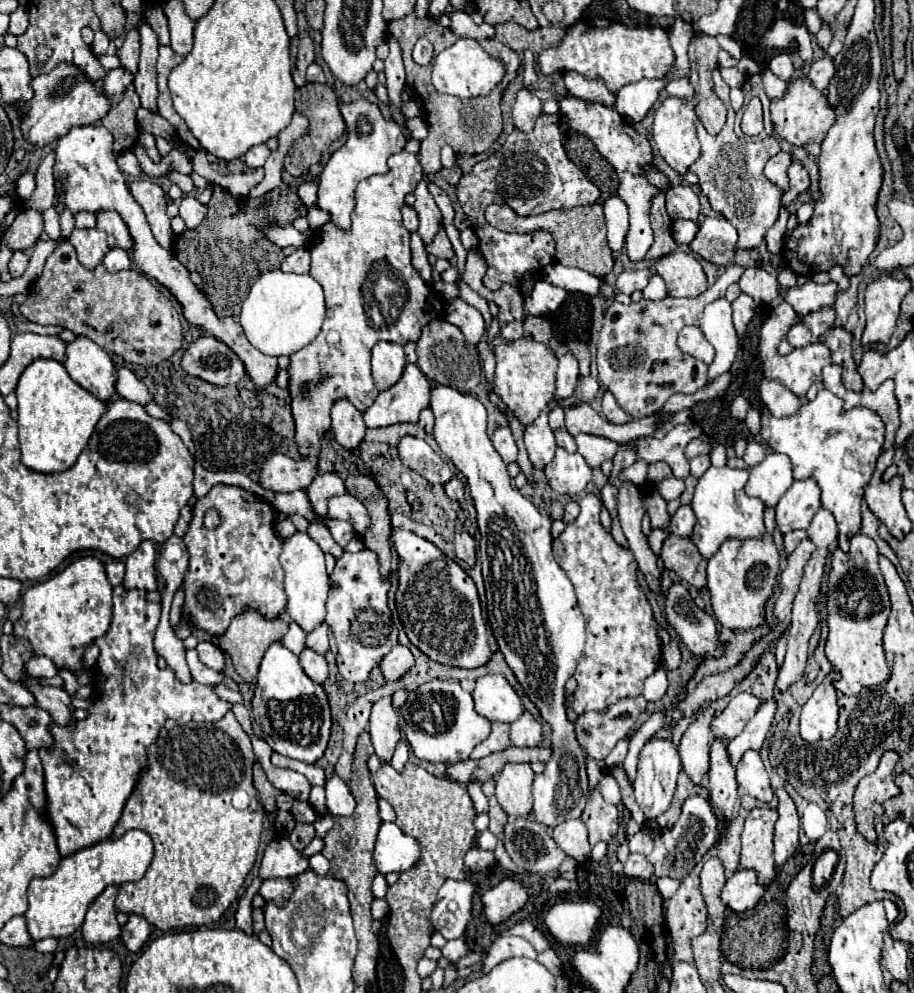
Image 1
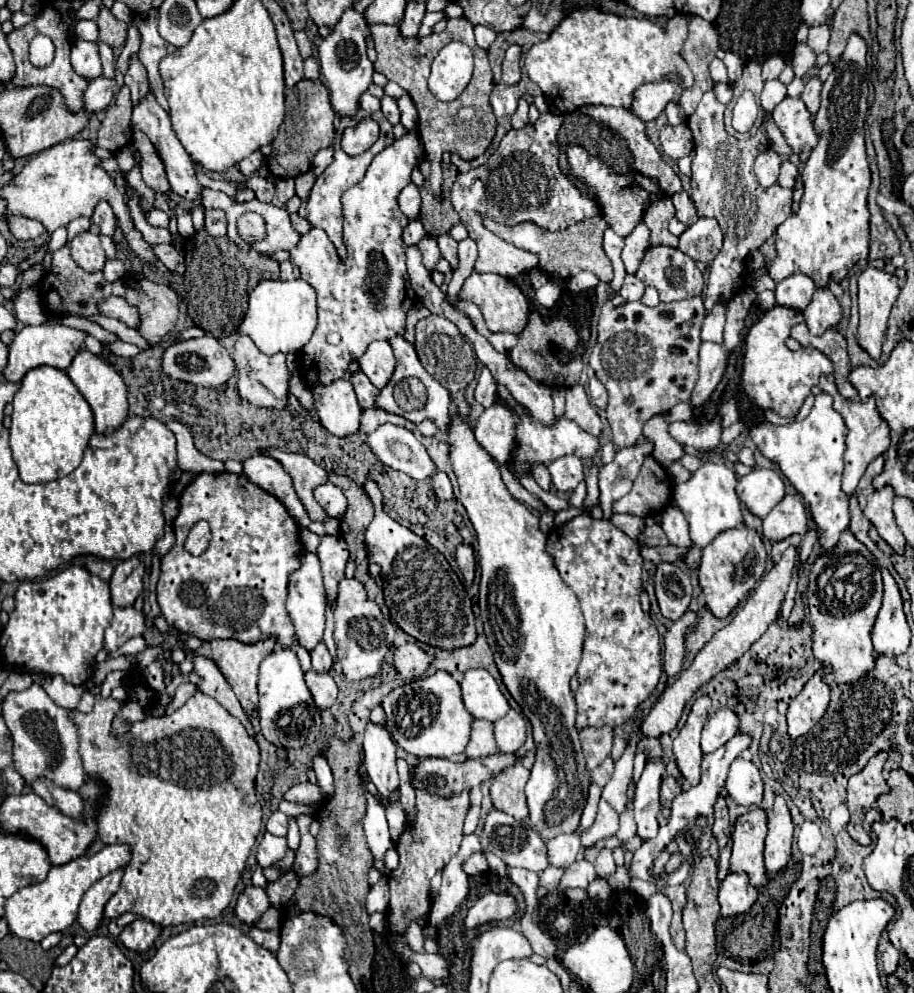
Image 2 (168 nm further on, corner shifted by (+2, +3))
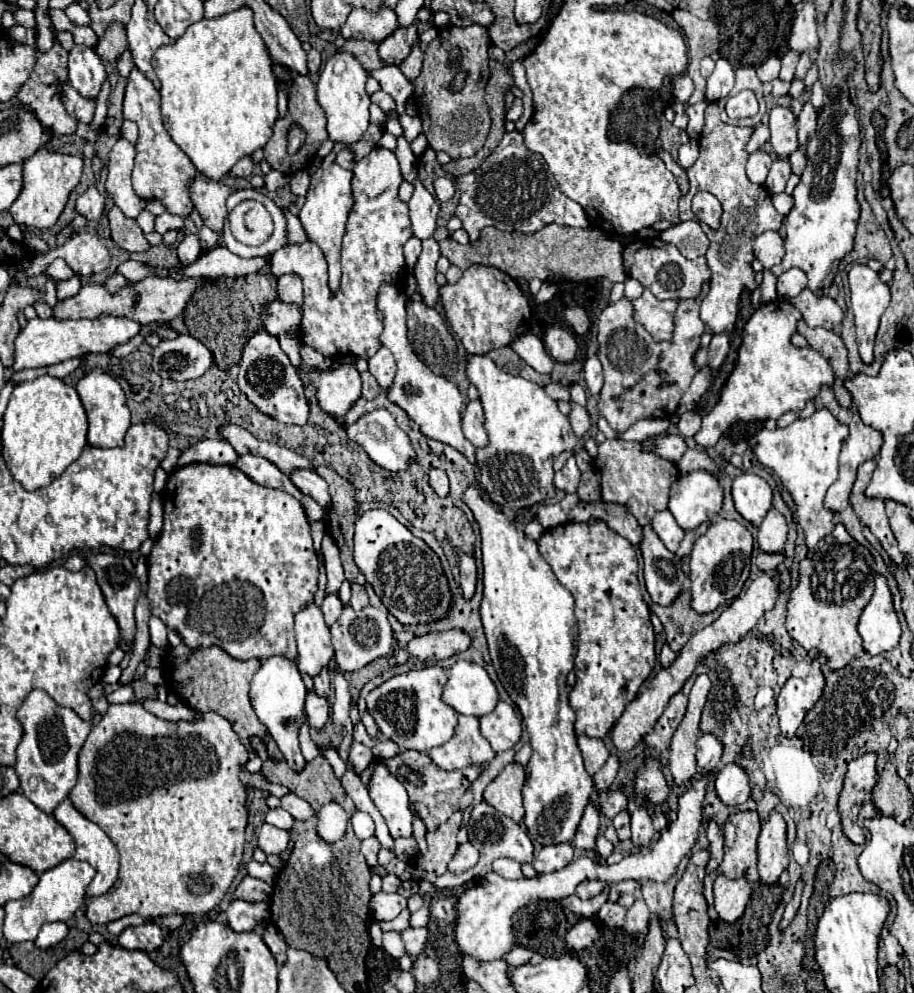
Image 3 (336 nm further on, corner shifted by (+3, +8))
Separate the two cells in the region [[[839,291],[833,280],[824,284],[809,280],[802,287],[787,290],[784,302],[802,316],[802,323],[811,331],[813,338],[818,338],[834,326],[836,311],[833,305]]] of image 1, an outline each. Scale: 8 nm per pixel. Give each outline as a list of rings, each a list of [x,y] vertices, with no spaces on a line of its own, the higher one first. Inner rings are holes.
[[[809,280],[802,287],[795,286],[787,290],[787,294],[784,295],[784,302],[789,303],[798,315],[805,317],[805,315],[821,310],[823,307],[835,305],[835,298],[839,291],[837,283],[833,280],[824,284]]]
[[[833,306],[823,307],[821,310],[814,311],[814,313],[809,313],[809,315],[802,317],[802,323],[811,331],[813,338],[821,337],[823,333],[834,326],[835,312]]]

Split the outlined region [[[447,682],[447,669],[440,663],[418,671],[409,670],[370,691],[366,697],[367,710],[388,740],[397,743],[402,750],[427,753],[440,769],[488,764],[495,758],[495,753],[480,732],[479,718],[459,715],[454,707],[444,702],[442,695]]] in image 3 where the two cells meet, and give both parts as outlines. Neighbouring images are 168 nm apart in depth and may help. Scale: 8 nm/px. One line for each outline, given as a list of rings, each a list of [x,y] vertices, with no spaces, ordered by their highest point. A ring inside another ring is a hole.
[[[440,663],[418,671],[409,670],[370,691],[366,697],[367,710],[374,717],[381,733],[397,743],[399,748],[427,753],[450,741],[458,727],[458,711],[442,699],[447,682],[447,669],[443,669]]]
[[[459,715],[458,727],[456,733],[446,742],[445,745],[439,745],[427,752],[430,759],[440,767],[440,769],[462,769],[470,765],[485,765],[495,758],[490,743],[480,732],[479,718],[474,716]]]

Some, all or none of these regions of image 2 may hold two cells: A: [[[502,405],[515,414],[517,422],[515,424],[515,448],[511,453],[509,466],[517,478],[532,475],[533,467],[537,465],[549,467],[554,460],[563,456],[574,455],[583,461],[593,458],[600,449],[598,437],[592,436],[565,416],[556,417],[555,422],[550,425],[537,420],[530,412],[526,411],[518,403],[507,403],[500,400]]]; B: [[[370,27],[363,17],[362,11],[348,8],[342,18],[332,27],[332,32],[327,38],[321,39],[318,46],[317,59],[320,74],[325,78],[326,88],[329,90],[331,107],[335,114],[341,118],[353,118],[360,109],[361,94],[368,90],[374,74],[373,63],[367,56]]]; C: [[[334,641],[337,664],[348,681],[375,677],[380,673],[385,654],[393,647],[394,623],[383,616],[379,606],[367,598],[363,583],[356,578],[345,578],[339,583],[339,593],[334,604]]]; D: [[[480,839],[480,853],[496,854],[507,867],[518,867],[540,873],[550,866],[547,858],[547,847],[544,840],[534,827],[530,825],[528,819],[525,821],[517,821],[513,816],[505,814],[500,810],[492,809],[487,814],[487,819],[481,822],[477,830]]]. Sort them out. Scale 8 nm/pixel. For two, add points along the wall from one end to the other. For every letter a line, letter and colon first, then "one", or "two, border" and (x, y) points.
A: one
B: one
C: one
D: one

